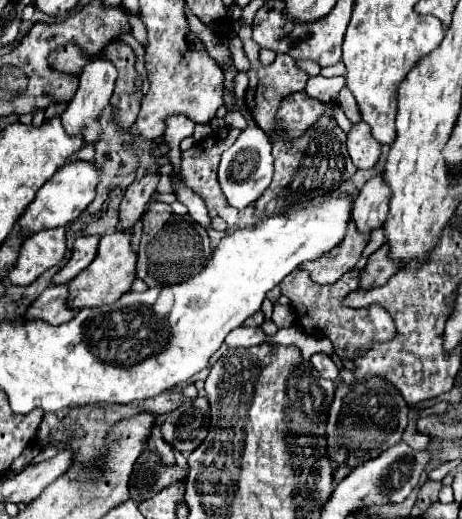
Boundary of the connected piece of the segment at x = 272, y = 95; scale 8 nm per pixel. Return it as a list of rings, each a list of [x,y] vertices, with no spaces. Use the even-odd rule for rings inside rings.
[[[243,26],[237,36],[241,38],[243,42],[243,50],[247,54],[247,58],[251,60],[251,72],[249,74],[249,88],[247,88],[247,94],[245,94],[245,104],[249,108],[249,112],[253,114],[253,120],[257,122],[257,126],[261,130],[265,130],[268,135],[275,132],[275,116],[277,116],[277,110],[279,110],[279,104],[285,96],[289,94],[304,91],[309,76],[297,68],[295,60],[289,58],[289,54],[277,54],[277,62],[273,62],[273,66],[261,66],[259,62],[259,46],[253,42],[251,38],[251,28],[249,26]]]

